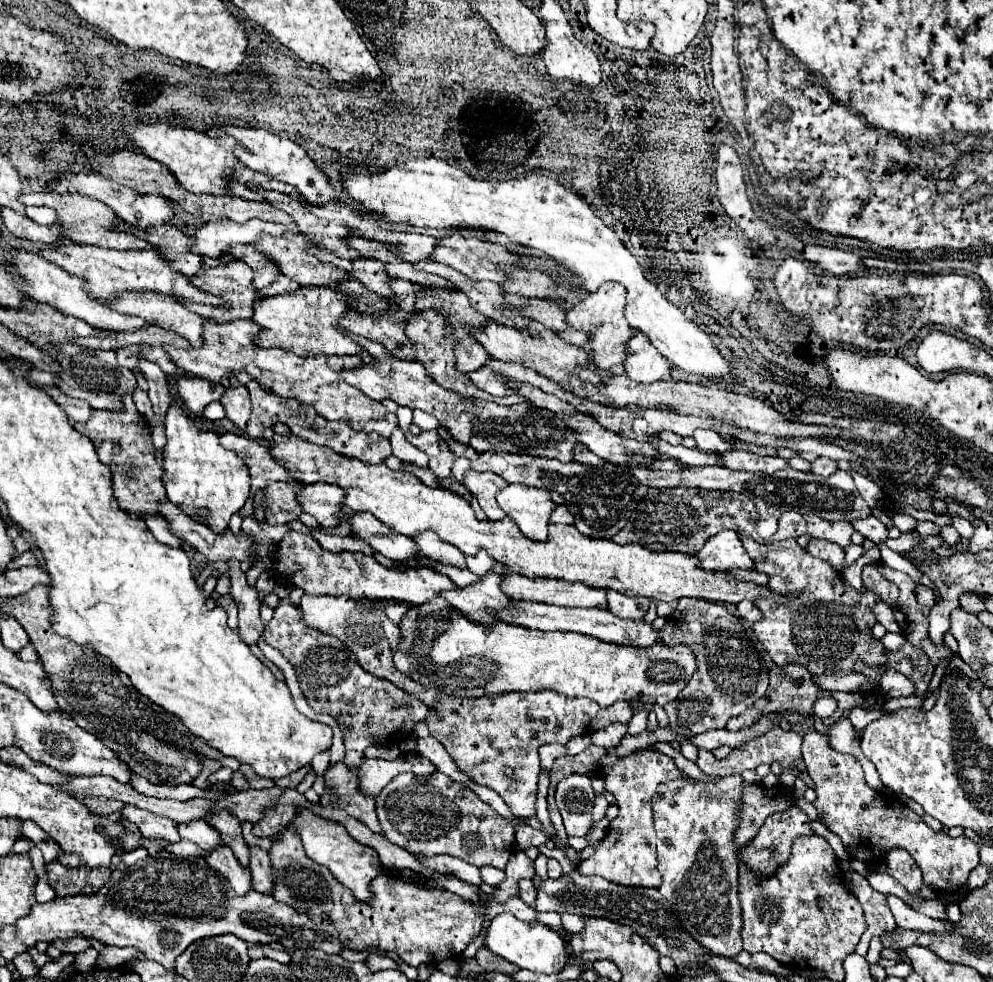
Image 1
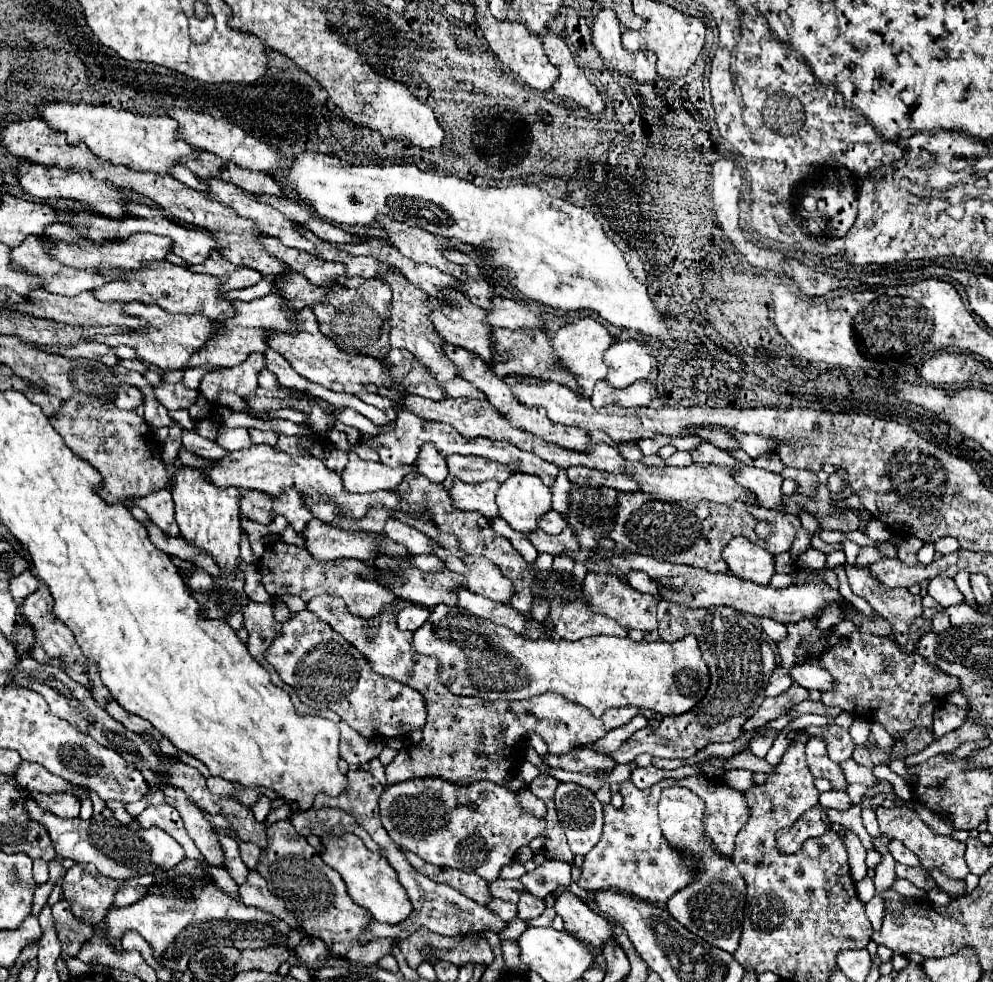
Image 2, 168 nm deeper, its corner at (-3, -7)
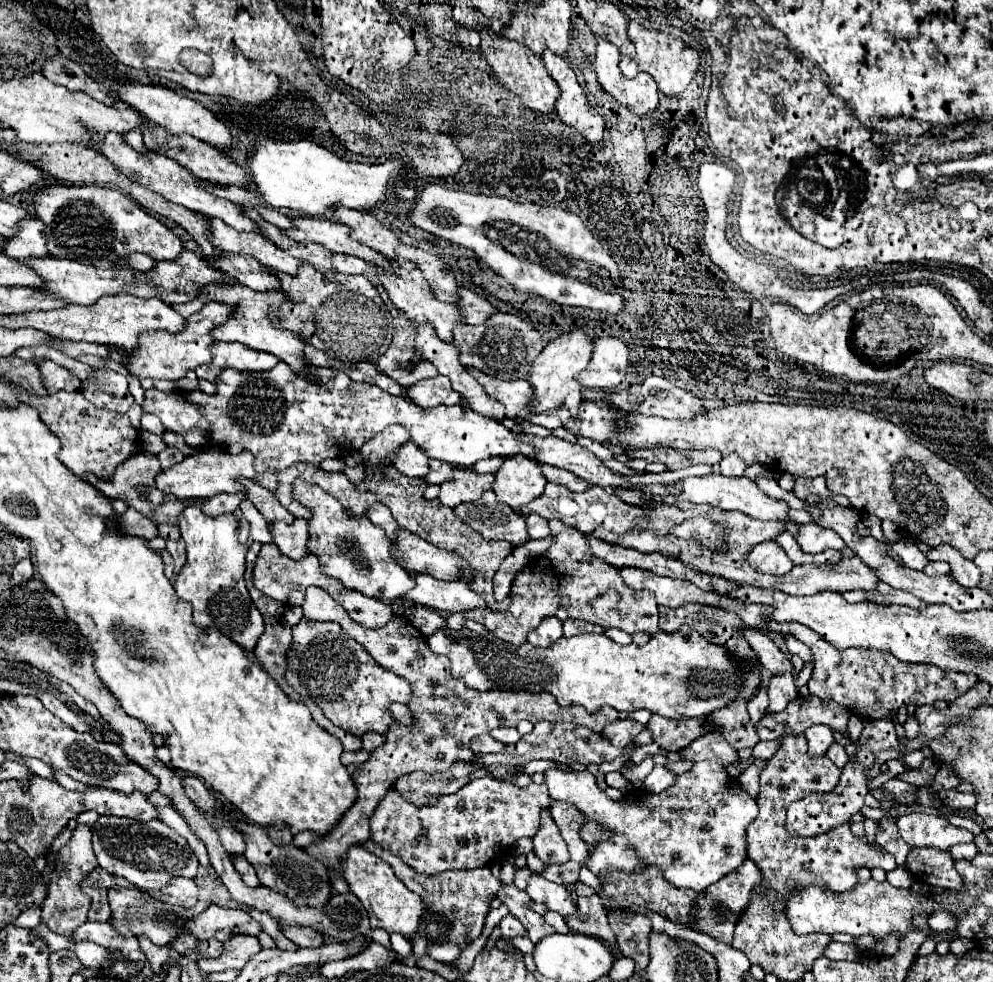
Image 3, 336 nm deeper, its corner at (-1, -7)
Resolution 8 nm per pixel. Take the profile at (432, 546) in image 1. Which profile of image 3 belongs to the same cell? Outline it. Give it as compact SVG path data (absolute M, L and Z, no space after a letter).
M372 504L370 508L368 508L368 512L366 512L366 518L370 520L370 522L374 522L376 526L380 526L384 532L386 532L386 536L388 538L396 538L396 530L398 530L398 526L396 526L396 520L392 518L392 512L384 506L384 504Z

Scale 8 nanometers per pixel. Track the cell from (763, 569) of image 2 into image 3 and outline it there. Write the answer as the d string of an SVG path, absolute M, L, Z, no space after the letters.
M774 540L756 544L748 554L748 562L754 570L770 572L776 576L784 576L786 572L790 572L794 568L794 562L788 558L788 554L782 550L782 546L778 546Z

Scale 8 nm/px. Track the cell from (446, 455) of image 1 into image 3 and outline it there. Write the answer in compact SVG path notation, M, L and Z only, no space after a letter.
M406 442L404 446L400 446L400 450L396 452L392 466L406 476L412 478L424 478L428 474L428 456L420 454L420 450L416 450L416 446L412 446L412 442Z

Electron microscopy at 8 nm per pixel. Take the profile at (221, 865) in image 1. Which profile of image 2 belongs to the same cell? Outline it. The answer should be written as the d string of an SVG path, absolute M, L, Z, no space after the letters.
M252 870L248 874L248 880L238 886L238 896L246 906L254 906L254 908L260 908L264 912L270 912L270 914L282 918L288 926L300 928L294 914L290 914L290 910L286 910L282 900L278 900L270 894L270 890L266 886L266 880L256 870Z

